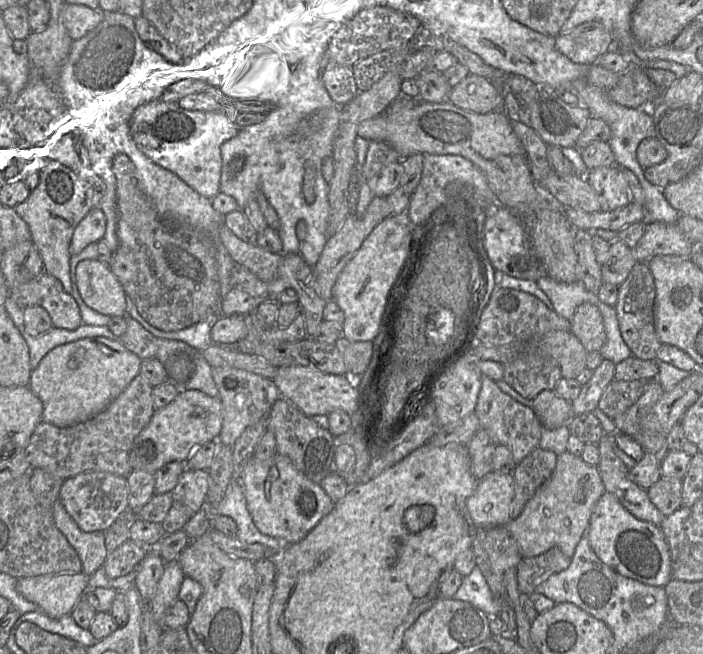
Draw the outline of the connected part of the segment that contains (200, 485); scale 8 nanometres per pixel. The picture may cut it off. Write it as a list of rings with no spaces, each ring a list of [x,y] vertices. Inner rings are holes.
[[[185,469],[172,491],[173,504],[188,508],[193,514],[205,507],[208,473]]]

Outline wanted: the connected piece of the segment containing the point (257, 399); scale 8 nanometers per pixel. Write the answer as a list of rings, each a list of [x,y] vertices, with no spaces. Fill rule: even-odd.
[[[212,368],[212,378],[218,389],[218,398],[222,405],[221,430],[216,443],[233,447],[248,427],[267,416],[271,406],[280,395],[273,380],[245,370]]]

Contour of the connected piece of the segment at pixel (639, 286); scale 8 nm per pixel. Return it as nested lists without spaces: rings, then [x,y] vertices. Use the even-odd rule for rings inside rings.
[[[637,261],[627,278],[618,286],[618,299],[614,308],[621,336],[632,352],[641,360],[654,360],[662,343],[658,340],[654,326],[655,284],[646,262]]]

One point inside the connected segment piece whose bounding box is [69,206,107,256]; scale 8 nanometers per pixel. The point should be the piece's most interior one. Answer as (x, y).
(92, 228)

